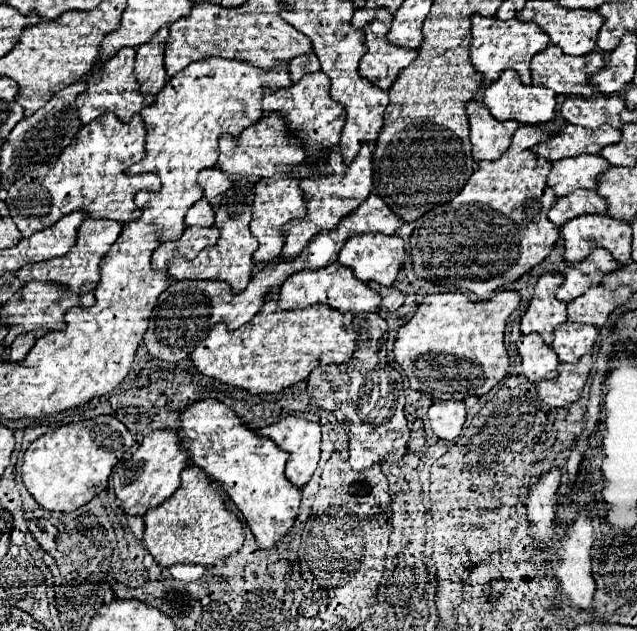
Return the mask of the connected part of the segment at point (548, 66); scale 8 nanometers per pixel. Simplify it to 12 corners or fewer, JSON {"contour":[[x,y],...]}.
{"contour":[[548,45],[530,61],[532,85],[590,97],[604,55],[566,55]]}

